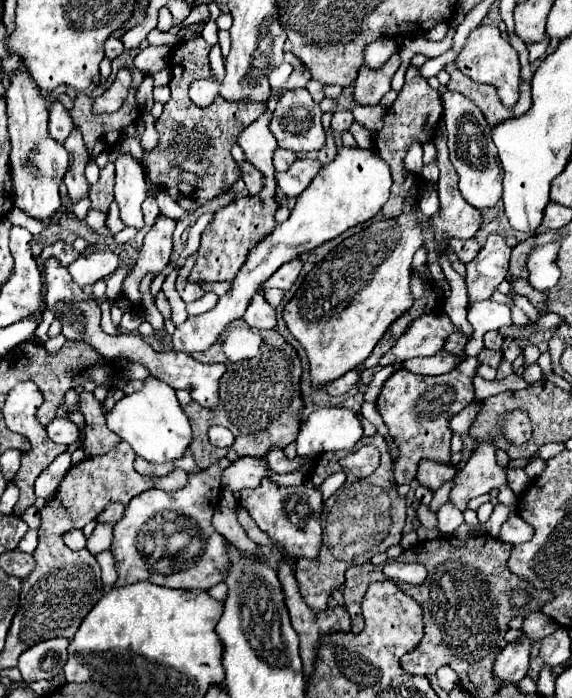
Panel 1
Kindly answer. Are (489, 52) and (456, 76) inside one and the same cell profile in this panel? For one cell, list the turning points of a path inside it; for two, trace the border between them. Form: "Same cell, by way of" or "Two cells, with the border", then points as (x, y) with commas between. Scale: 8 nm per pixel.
Two cells, with the border (455, 62), (460, 72), (463, 72), (469, 79), (480, 84), (492, 85), (506, 108), (512, 108), (518, 102), (521, 79)

